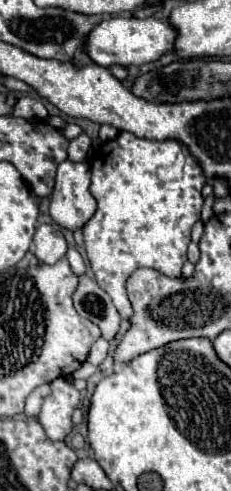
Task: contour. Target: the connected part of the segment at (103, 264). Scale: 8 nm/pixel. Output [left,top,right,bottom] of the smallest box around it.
[82,132,206,318]

